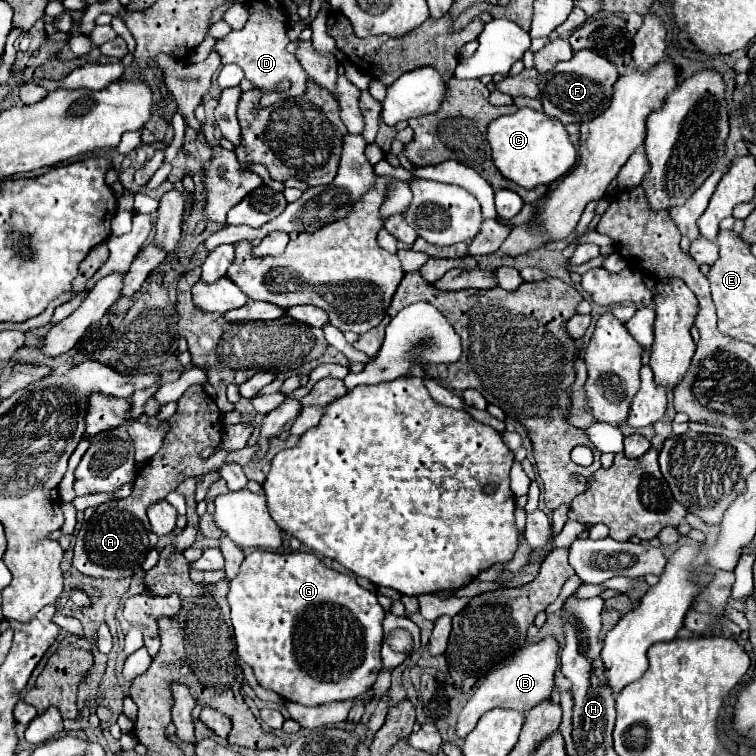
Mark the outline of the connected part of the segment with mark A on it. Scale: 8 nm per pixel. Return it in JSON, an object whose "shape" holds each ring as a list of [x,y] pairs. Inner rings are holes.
{"shape":[[[195,384],[195,386],[187,388],[187,392],[177,400],[177,412],[171,418],[157,420],[159,410],[161,410],[161,404],[155,398],[149,398],[147,404],[145,404],[147,422],[153,424],[153,426],[167,422],[169,432],[165,434],[163,446],[153,456],[153,460],[145,462],[139,468],[137,478],[133,482],[131,496],[125,498],[125,500],[119,500],[119,502],[109,502],[109,504],[99,506],[95,510],[93,518],[89,522],[85,522],[83,528],[77,532],[73,566],[79,572],[83,572],[85,576],[127,578],[127,576],[133,576],[137,570],[141,570],[141,564],[143,564],[147,552],[153,550],[155,544],[157,544],[157,536],[153,534],[151,524],[147,520],[147,508],[153,506],[159,500],[165,500],[165,496],[171,490],[175,490],[185,478],[203,476],[203,474],[209,474],[209,472],[219,472],[221,466],[235,462],[243,468],[243,472],[249,480],[257,480],[257,482],[263,484],[265,478],[267,478],[269,464],[271,464],[273,456],[277,456],[281,450],[291,448],[299,442],[299,437],[293,435],[290,435],[289,440],[285,440],[285,442],[279,440],[279,438],[273,438],[273,440],[269,440],[269,450],[265,452],[265,456],[261,456],[261,460],[255,458],[257,446],[247,446],[247,448],[235,450],[235,452],[219,450],[209,460],[201,460],[199,452],[203,448],[217,448],[221,444],[223,424],[219,422],[221,412],[219,412],[215,400],[211,396],[207,396],[199,384]]]}

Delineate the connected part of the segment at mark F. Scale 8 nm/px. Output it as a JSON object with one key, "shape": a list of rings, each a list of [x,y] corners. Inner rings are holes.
{"shape":[[[579,50],[569,62],[559,62],[553,70],[539,76],[539,90],[543,110],[549,118],[561,120],[563,124],[581,124],[597,118],[611,104],[613,84],[617,82],[619,72],[613,62],[597,56],[591,50]]]}

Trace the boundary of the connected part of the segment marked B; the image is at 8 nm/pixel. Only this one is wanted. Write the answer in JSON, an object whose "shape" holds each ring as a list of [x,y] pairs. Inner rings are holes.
{"shape":[[[547,636],[539,642],[527,644],[519,654],[509,660],[503,668],[491,672],[481,686],[475,690],[475,694],[465,704],[463,712],[459,714],[457,722],[457,736],[465,738],[479,722],[479,718],[493,708],[515,708],[517,712],[527,712],[533,706],[541,704],[541,700],[547,700],[553,692],[553,676],[557,670],[557,654],[559,654],[559,642],[553,636]]]}

